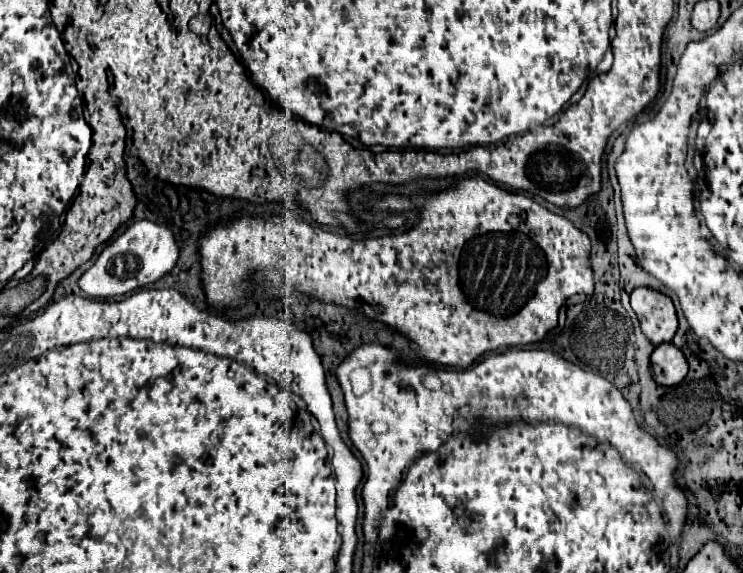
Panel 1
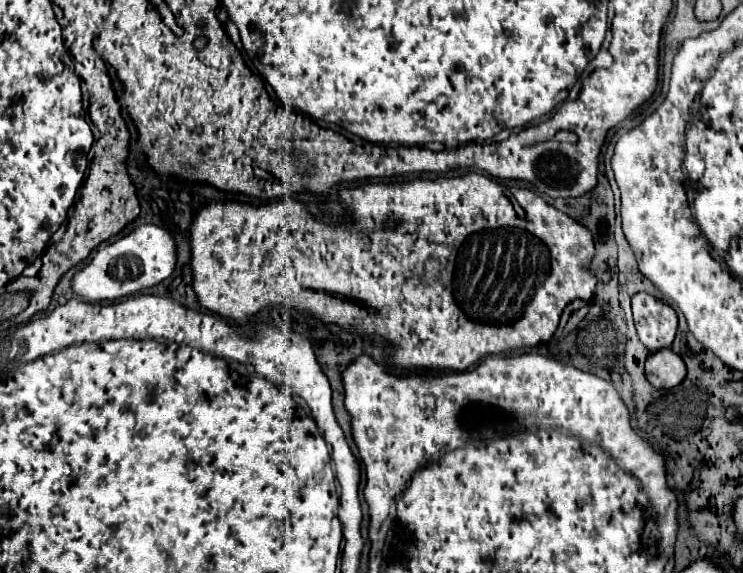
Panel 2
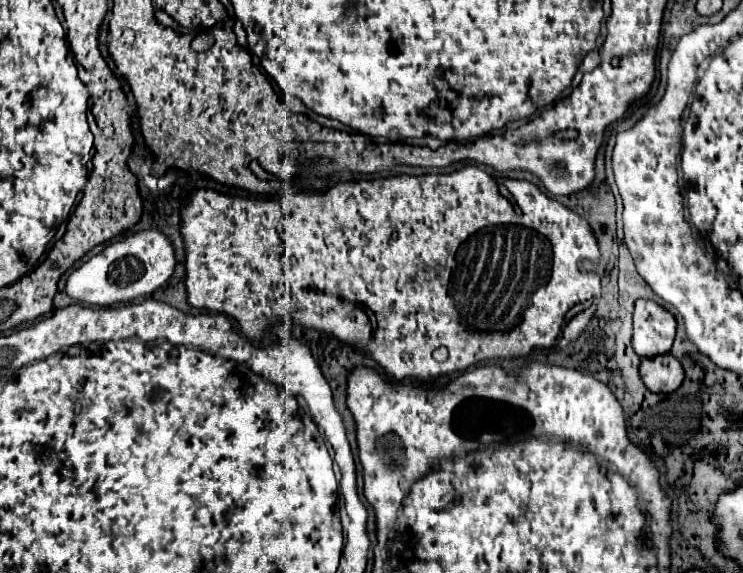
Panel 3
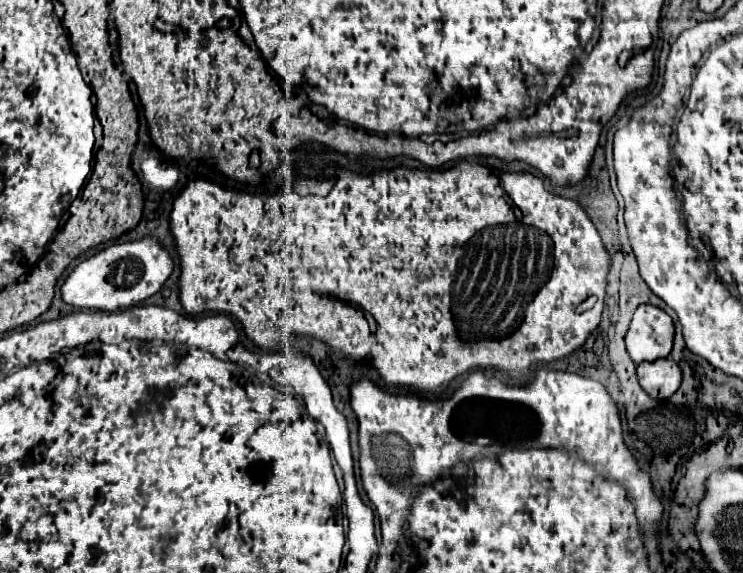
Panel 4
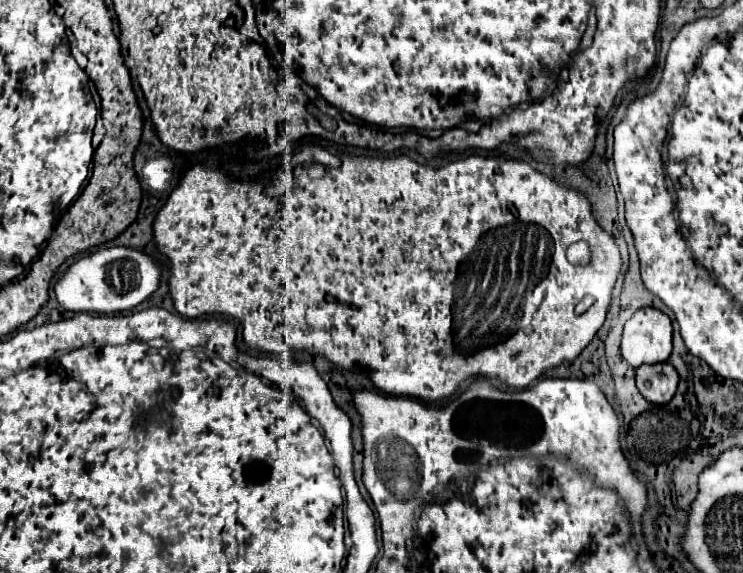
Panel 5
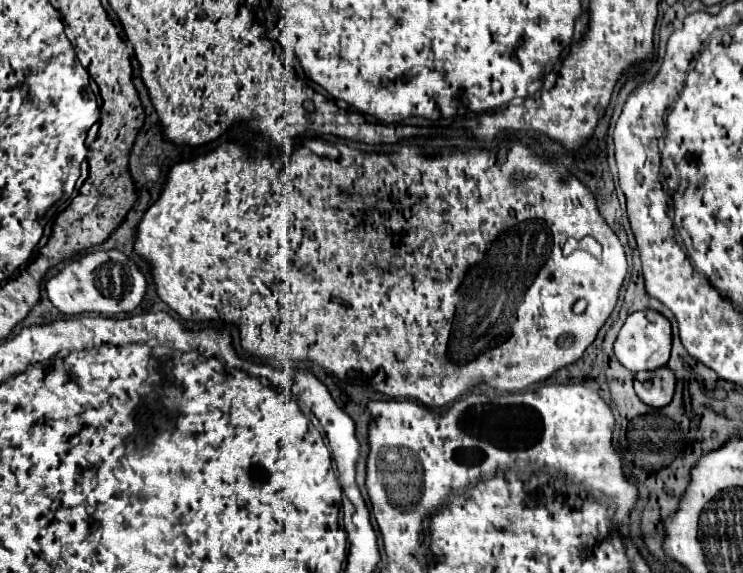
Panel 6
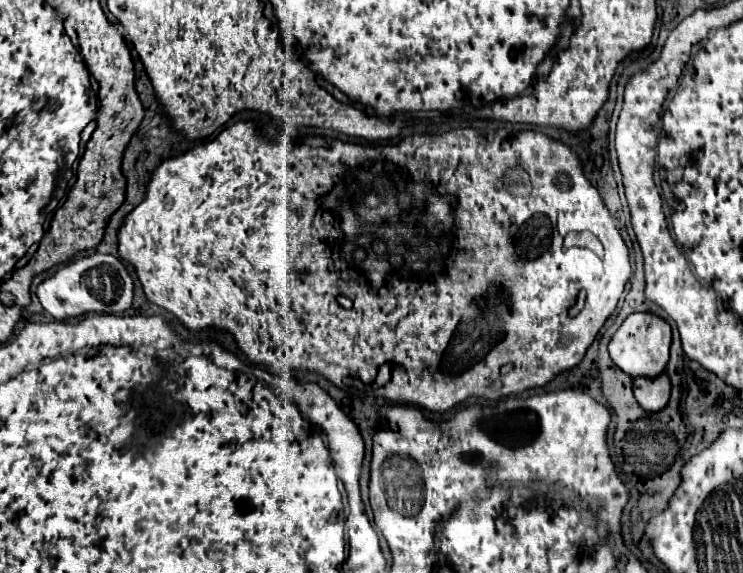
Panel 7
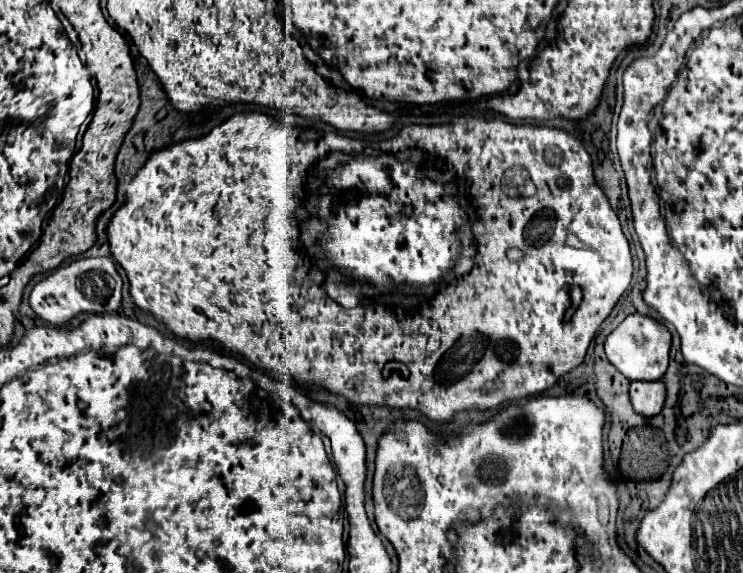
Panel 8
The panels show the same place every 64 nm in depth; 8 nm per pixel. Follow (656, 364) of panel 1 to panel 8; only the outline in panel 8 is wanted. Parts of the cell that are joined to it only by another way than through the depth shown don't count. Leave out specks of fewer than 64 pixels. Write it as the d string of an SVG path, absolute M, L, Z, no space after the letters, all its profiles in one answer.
M660 380L630 384L632 408L640 412L644 418L654 418L662 410L664 398L666 398L666 388Z

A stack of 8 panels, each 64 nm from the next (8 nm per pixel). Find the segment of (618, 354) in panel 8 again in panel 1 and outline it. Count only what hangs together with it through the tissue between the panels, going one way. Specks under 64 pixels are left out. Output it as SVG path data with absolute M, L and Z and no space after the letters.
M636 288L630 294L630 300L640 328L652 346L672 342L678 330L678 318L670 298L650 288Z

